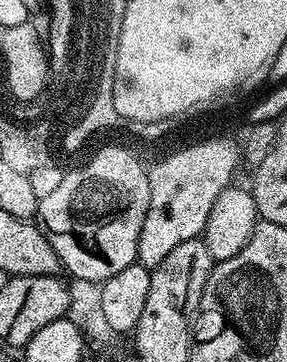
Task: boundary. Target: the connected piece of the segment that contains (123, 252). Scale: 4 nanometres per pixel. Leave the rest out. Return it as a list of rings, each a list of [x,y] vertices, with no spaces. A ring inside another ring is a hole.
[[[103,148],[84,168],[68,171],[61,186],[49,198],[40,200],[37,220],[64,269],[68,268],[79,280],[102,282],[136,263],[137,242],[141,238],[141,226],[145,226],[145,214],[149,214],[150,193],[145,164],[143,168],[142,162],[127,148]]]

